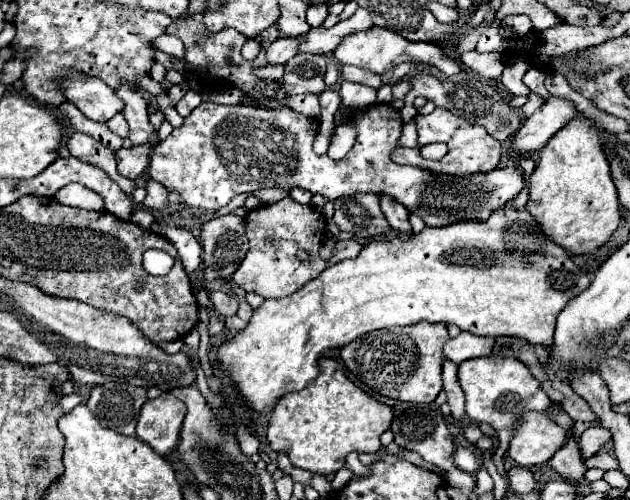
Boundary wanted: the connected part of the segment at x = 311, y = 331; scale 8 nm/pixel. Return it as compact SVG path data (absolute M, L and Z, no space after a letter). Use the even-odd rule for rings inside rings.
M508 205L508 207L500 209L500 211L496 211L496 215L492 215L486 223L472 223L472 221L468 221L468 223L454 223L454 225L448 225L448 227L426 227L422 233L406 237L406 239L396 237L396 239L390 239L390 241L372 241L370 245L366 245L360 251L360 255L356 259L346 259L346 261L340 261L336 265L326 267L320 277L308 281L300 291L296 291L296 293L292 293L288 297L282 297L282 299L266 299L262 303L262 307L258 307L254 311L248 327L244 331L240 331L232 341L224 343L218 349L218 361L220 361L220 367L226 373L230 373L232 381L238 385L238 389L240 389L242 397L246 399L246 403L254 411L264 413L266 409L272 409L282 395L304 389L306 383L312 381L318 375L318 371L320 371L318 369L318 357L326 349L330 349L330 347L344 347L344 345L352 343L356 337L360 337L364 333L370 333L370 331L376 331L376 329L386 329L386 327L394 327L394 325L412 325L416 321L430 321L430 323L442 321L442 323L454 323L462 331L470 331L474 335L492 335L492 337L508 335L508 337L526 339L532 345L552 347L554 345L554 327L556 327L558 313L566 307L566 303L570 299L574 299L576 295L580 295L588 285L590 285L588 275L572 263L572 257L562 247L558 247L556 243L552 243L550 239L546 239L546 235L542 235L542 231L534 223L532 215L526 209L516 211L516 209L512 209ZM464 251L478 251L478 253L482 253L482 263L464 263Z

